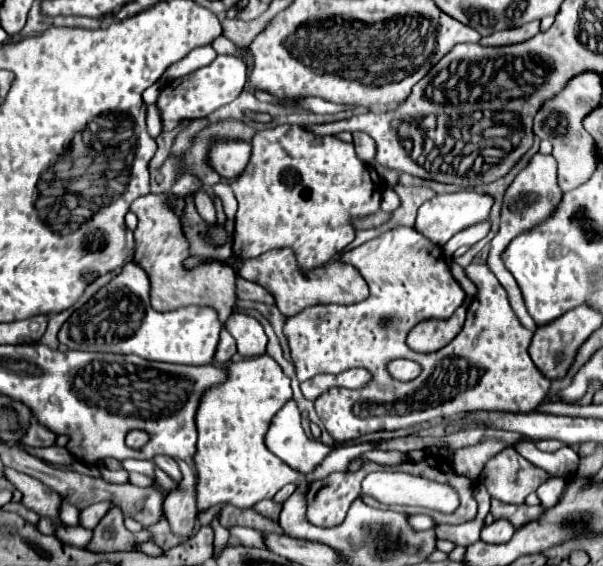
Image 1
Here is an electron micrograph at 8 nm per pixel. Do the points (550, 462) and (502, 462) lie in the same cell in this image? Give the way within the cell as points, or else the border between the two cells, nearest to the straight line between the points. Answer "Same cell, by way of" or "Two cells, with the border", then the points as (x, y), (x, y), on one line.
Two cells, with the border (513, 445), (514, 449), (524, 459), (533, 463), (536, 467), (544, 469), (544, 471), (550, 473), (550, 476)

